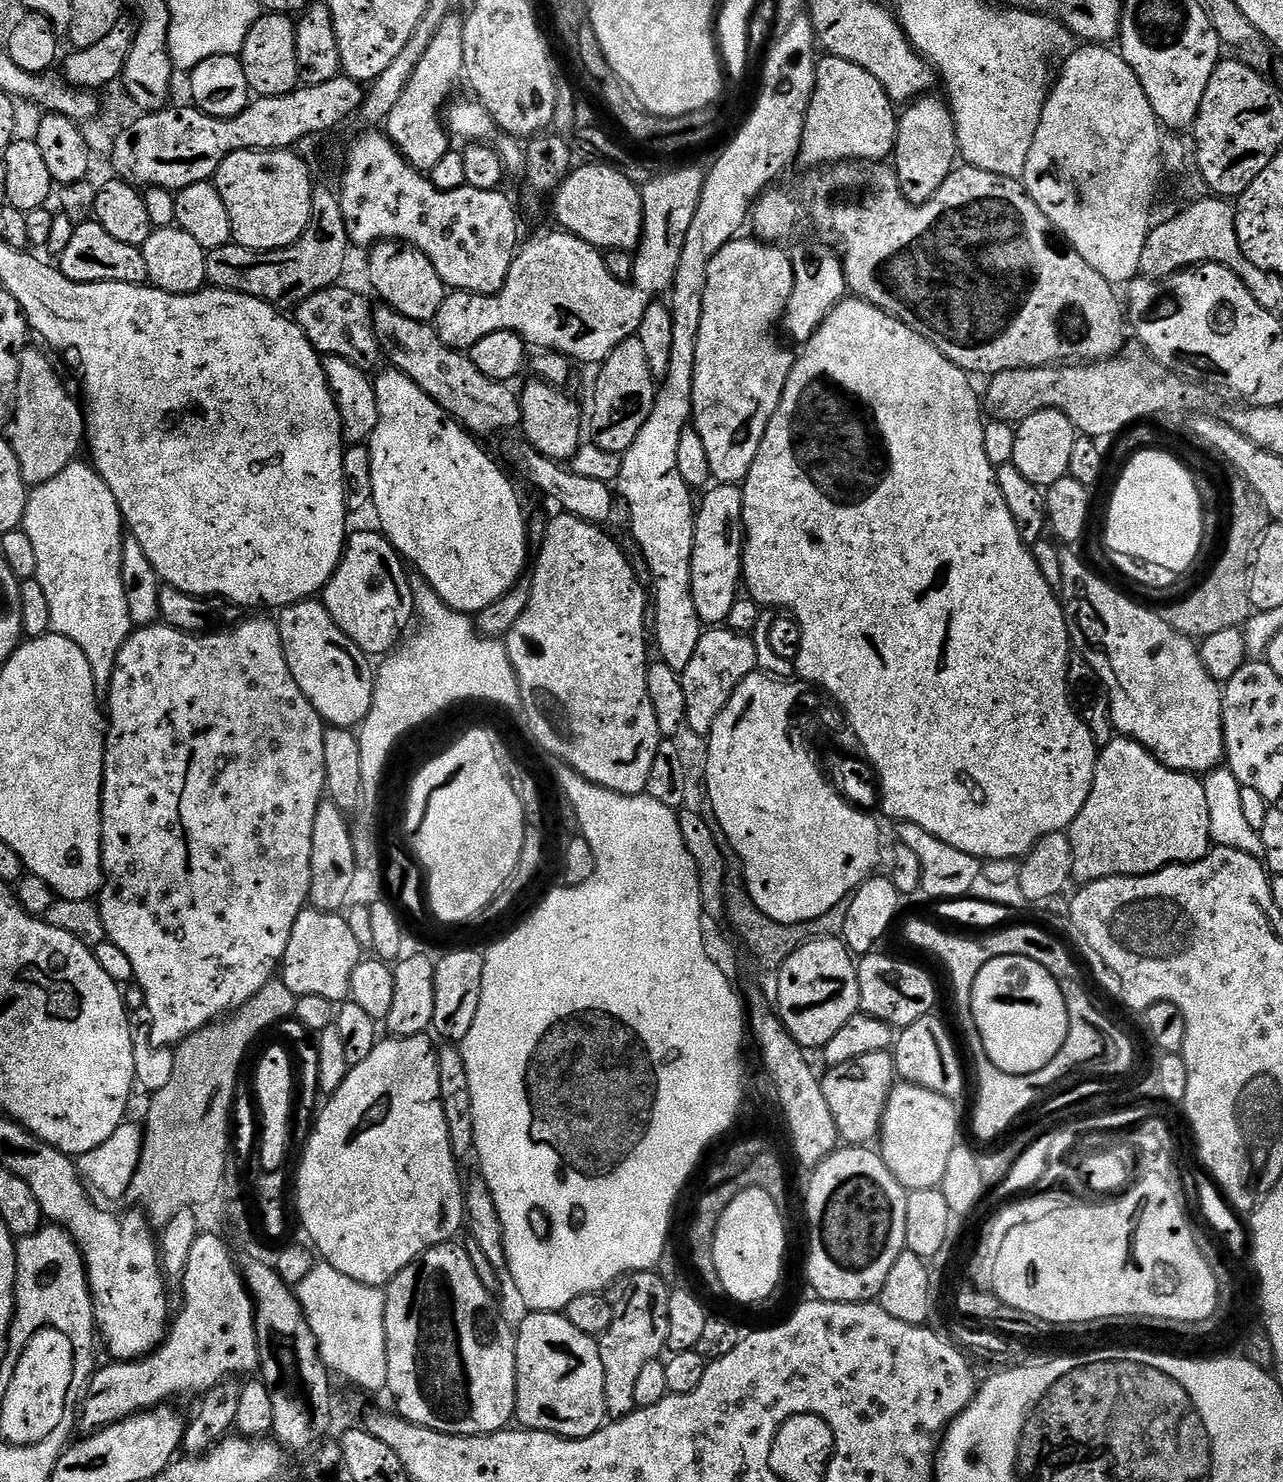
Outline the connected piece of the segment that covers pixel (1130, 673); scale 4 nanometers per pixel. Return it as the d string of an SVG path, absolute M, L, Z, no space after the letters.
M1063 549L1060 553L1061 561L1061 579L1062 586L1058 589L1060 605L1063 607L1063 617L1066 618L1069 641L1082 654L1081 659L1092 668L1100 681L1103 682L1105 692L1108 695L1108 704L1111 714L1113 729L1125 739L1137 741L1152 756L1175 772L1188 772L1192 775L1205 775L1212 769L1219 767L1224 757L1224 727L1222 726L1222 706L1221 698L1223 689L1219 681L1214 680L1206 668L1202 665L1199 649L1191 637L1182 635L1173 630L1171 626L1157 611L1150 612L1148 609L1134 604L1128 597L1118 592L1114 587L1104 582L1096 576L1074 553L1071 549Z

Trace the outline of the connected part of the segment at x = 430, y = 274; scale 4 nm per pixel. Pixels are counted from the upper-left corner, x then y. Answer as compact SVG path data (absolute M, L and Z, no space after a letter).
M381 240L367 256L368 280L387 307L406 318L435 321L446 295L446 285L422 250L418 250L413 244L402 244L399 240Z

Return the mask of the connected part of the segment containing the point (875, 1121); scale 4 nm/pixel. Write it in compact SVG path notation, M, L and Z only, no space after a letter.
M887 1051L878 1054L866 1054L862 1058L842 1062L842 1066L828 1068L825 1073L820 1076L820 1089L826 1098L826 1106L830 1106L830 1115L834 1117L834 1126L838 1126L841 1141L848 1146L871 1145L880 1135L880 1123L884 1117L888 1095L892 1093L898 1080L893 1053Z

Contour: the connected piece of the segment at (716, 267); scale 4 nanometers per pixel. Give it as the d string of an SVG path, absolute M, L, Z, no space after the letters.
M737 238L729 242L726 246L722 246L722 250L718 250L718 254L714 254L714 258L710 262L708 267L708 285L706 286L706 294L702 298L702 326L698 326L698 334L696 335L696 353L694 354L694 390L692 391L692 418L691 423L694 425L696 433L702 438L702 446L706 446L706 454L710 458L710 470L712 471L712 480L716 484L735 484L737 486L743 485L745 478L750 474L750 466L754 466L754 458L758 458L758 446L762 442L762 438L766 434L766 426L770 426L770 418L774 418L774 410L778 410L780 405L780 399L784 393L784 387L786 382L790 378L790 370L794 363L793 353L788 353L786 349L780 344L775 344L772 341L772 323L777 323L778 317L783 313L784 309L788 307L788 299L790 294L794 290L794 282L796 281L796 275L794 274L794 266L792 265L792 257L786 251L783 252L783 247L777 246L772 242L765 242L759 238L751 238L752 240L744 240L745 238Z

